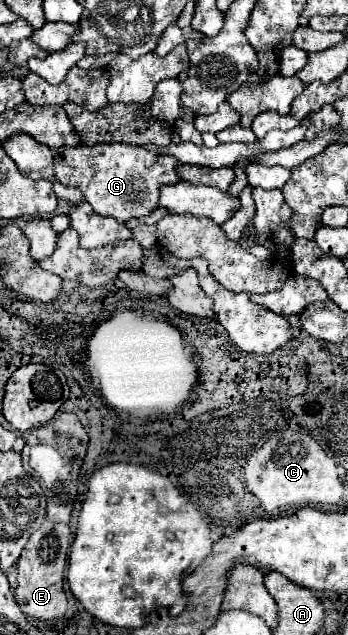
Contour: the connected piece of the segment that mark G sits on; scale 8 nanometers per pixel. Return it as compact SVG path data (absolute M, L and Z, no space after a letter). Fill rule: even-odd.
M109 143L109 145L79 145L79 147L63 147L63 149L55 149L55 173L57 179L67 185L67 187L77 187L83 195L85 201L91 203L93 211L97 215L105 215L105 217L115 217L117 221L127 221L131 217L145 217L147 213L151 213L153 209L157 209L157 199L159 199L159 187L163 183L173 185L175 181L179 181L177 173L175 173L175 157L171 155L157 155L151 153L143 147L133 147L133 145L125 145L125 143Z

